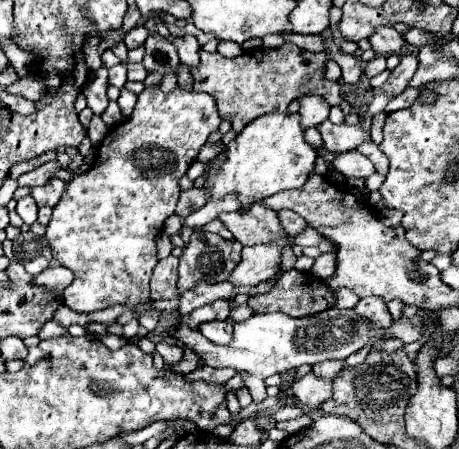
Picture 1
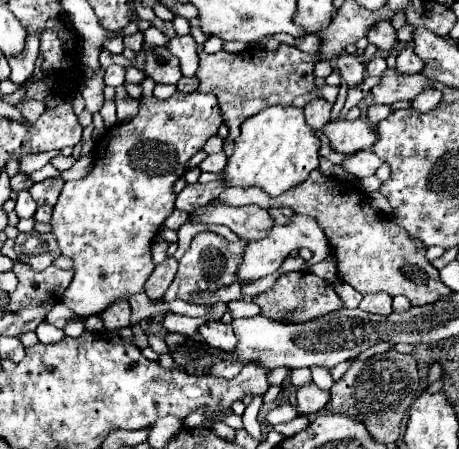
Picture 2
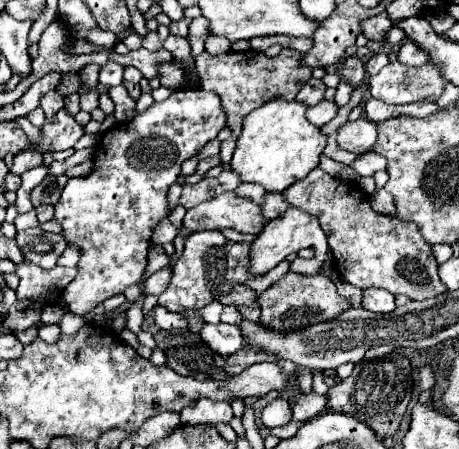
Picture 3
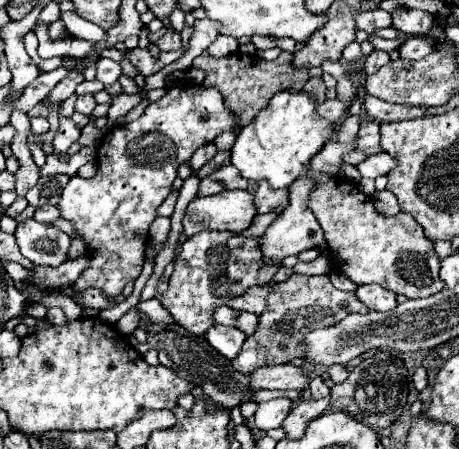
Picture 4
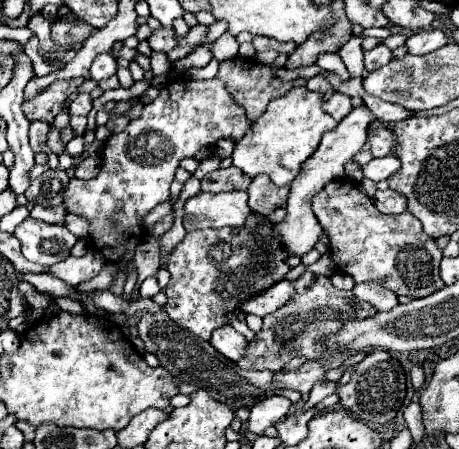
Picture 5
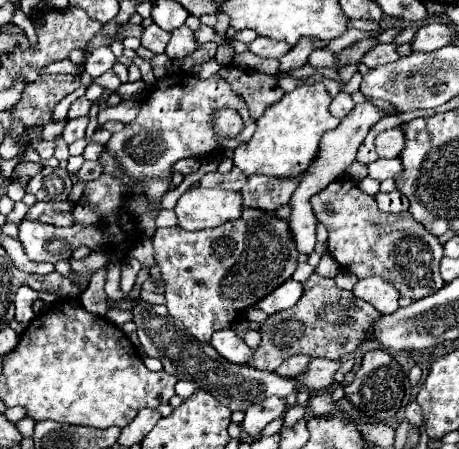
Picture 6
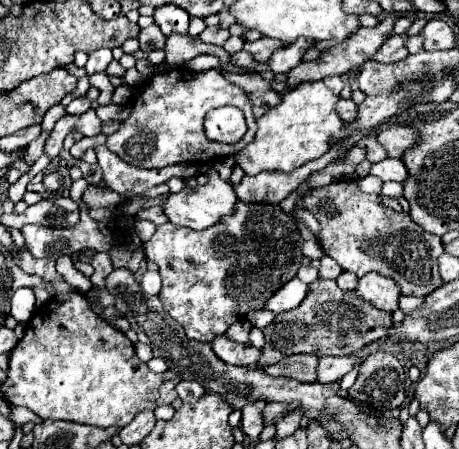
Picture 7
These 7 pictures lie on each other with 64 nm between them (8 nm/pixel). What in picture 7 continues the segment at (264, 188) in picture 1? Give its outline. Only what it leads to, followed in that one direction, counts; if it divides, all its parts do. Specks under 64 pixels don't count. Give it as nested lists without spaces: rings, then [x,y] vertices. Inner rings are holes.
[[[300,82],[276,108],[270,108],[258,118],[258,132],[252,144],[236,154],[236,164],[240,164],[246,174],[254,176],[262,170],[292,172],[304,162],[320,158],[330,150],[332,140],[342,140],[348,132],[348,126],[344,126],[344,120],[334,110],[338,100],[340,98],[334,96],[324,82]]]

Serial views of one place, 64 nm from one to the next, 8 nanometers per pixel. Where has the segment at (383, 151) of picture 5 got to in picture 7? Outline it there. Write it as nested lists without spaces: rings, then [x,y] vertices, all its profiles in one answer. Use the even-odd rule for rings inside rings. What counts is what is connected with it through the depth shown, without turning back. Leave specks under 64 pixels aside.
[[[392,126],[380,132],[378,140],[386,148],[388,156],[402,158],[406,150],[410,150],[414,144],[420,142],[420,132],[418,128],[412,128],[412,126]]]

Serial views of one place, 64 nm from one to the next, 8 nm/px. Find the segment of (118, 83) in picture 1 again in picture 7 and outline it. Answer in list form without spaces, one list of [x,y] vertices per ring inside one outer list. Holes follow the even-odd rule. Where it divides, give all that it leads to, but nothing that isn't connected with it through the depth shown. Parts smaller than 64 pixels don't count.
[[[100,48],[100,50],[96,50],[96,52],[92,52],[90,56],[88,56],[88,62],[86,62],[86,72],[88,74],[94,74],[94,72],[102,72],[102,70],[106,70],[106,66],[112,62],[112,50],[108,50],[108,48]]]

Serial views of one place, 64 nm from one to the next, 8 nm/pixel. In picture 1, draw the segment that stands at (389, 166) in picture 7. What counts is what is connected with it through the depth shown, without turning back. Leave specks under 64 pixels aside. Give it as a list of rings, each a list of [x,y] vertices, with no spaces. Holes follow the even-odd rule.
[[[344,152],[340,156],[336,156],[336,160],[332,162],[336,166],[336,170],[340,170],[346,178],[368,178],[370,174],[376,172],[372,160],[364,154],[356,152]]]

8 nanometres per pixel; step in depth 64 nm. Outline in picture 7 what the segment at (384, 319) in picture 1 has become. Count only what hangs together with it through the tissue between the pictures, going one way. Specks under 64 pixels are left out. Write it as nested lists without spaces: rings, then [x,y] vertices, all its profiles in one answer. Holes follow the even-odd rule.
[[[368,272],[358,280],[356,294],[372,302],[380,310],[388,310],[388,312],[398,310],[398,298],[400,298],[398,284],[376,272]]]

